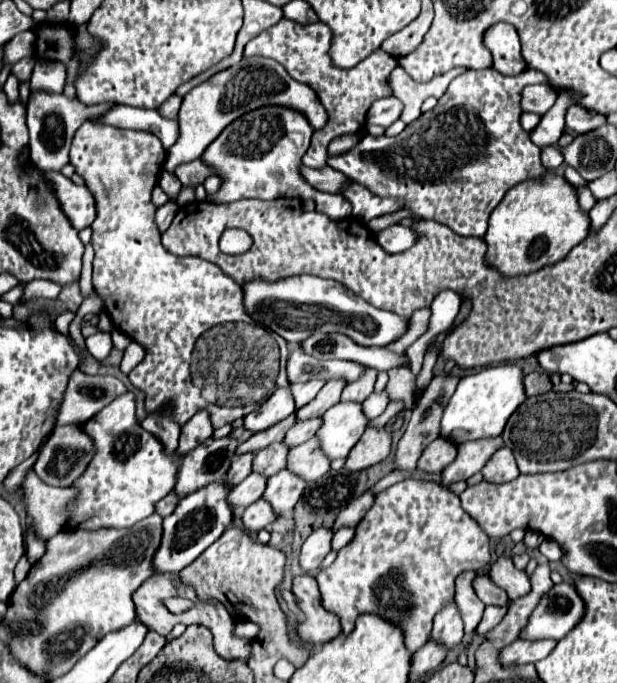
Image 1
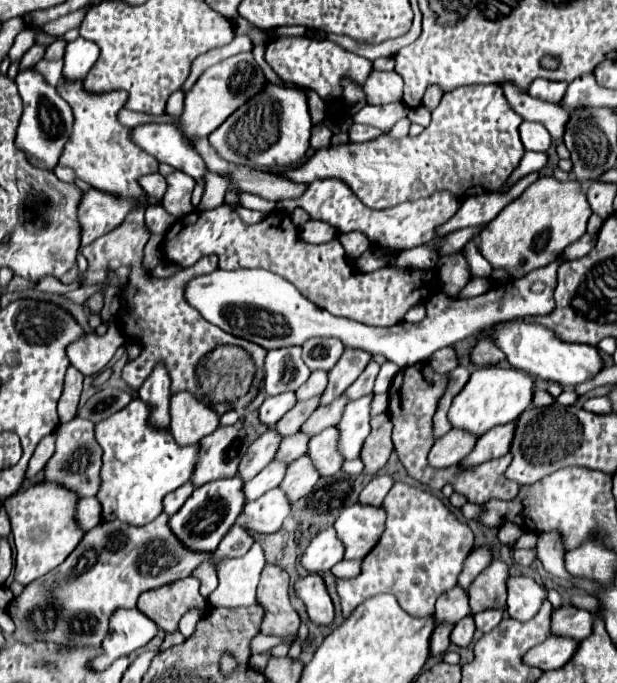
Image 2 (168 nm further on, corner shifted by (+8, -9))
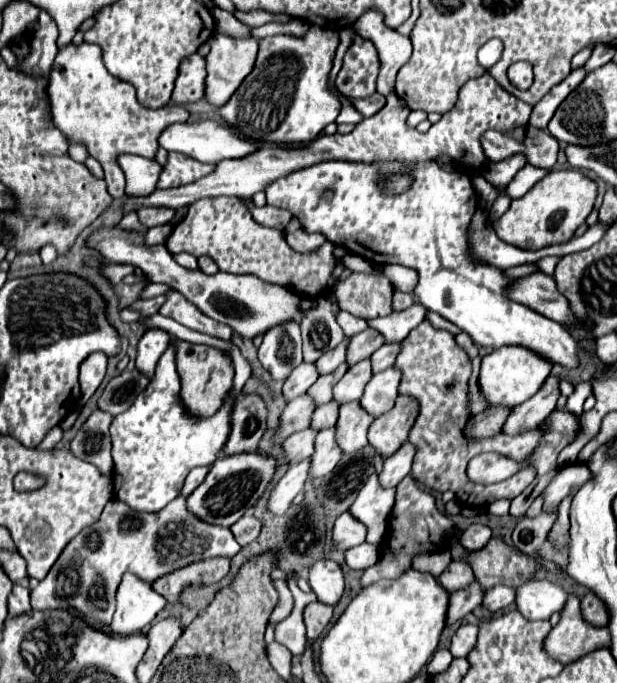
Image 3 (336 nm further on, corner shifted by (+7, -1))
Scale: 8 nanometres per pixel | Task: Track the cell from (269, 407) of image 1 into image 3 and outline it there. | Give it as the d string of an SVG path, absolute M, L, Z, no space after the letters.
M302 362L300 366L296 366L296 368L292 370L292 374L288 376L288 380L284 382L284 388L282 388L286 400L290 402L292 398L308 392L308 388L318 380L318 376L320 376L320 374L318 374L316 364L306 364L306 362Z

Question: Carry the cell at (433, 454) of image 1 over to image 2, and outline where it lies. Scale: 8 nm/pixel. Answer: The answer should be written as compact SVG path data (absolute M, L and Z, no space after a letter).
M451 430L433 444L427 458L429 466L433 468L457 466L471 452L471 446L475 446L475 442L477 440L471 438L471 434L463 434L463 430Z

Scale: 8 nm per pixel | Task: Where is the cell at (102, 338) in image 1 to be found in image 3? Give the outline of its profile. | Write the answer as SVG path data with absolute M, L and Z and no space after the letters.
M92 354L92 358L84 360L84 364L80 366L80 386L82 386L84 400L88 400L96 392L104 374L106 374L104 354Z

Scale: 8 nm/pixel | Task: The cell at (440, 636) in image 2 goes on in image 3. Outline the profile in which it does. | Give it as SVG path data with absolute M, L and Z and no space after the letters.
M474 580L472 584L454 590L450 594L450 606L448 606L448 624L464 618L468 612L472 612L474 608L478 608L484 600L484 590L482 586Z

